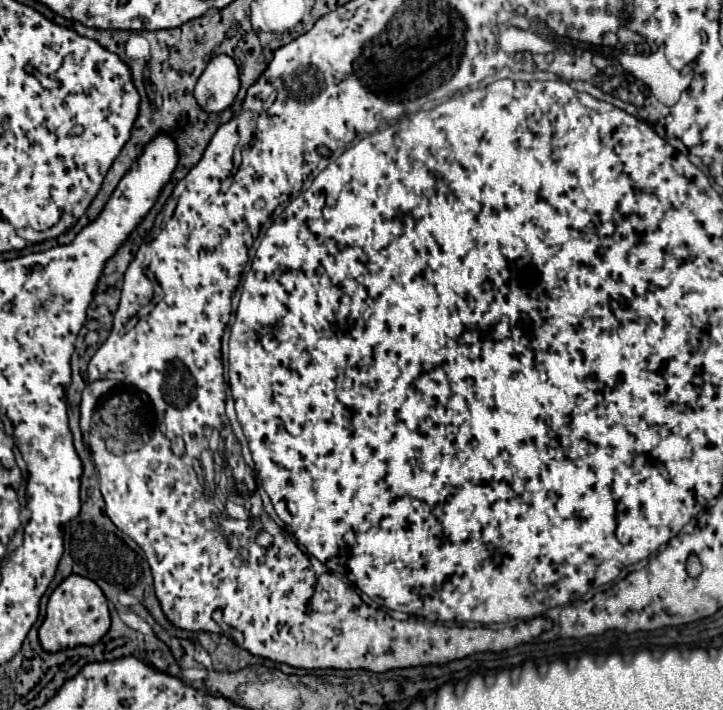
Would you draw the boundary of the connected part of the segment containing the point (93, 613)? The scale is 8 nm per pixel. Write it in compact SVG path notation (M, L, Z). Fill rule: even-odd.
M68 576L64 578L58 588L52 592L46 618L38 630L40 644L46 652L58 652L62 648L74 648L80 644L96 644L110 628L110 612L108 602L98 584L86 580L84 576Z

